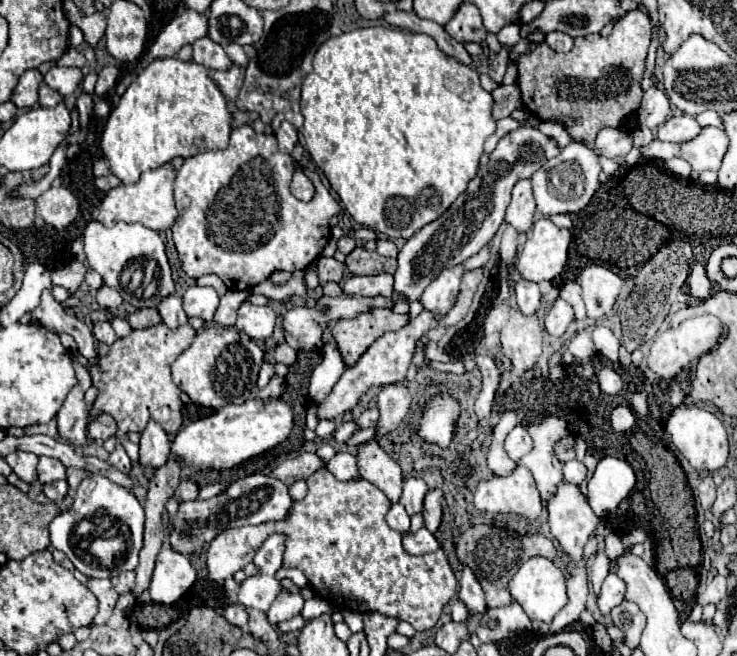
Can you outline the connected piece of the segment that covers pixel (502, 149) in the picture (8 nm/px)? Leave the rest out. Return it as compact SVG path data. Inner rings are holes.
M518 128L504 136L490 154L490 162L484 164L478 172L478 178L468 184L468 194L462 194L454 206L450 206L434 222L426 224L402 246L398 252L398 270L394 274L394 294L404 296L408 304L412 304L422 296L426 286L438 278L442 270L446 270L446 266L464 264L468 258L478 254L478 250L492 240L504 222L504 212L510 204L510 192L514 184L522 178L530 178L558 152L560 148L536 128Z

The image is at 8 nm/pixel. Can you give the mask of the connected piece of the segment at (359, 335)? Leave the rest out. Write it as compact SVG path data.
M372 310L352 320L338 320L334 326L334 340L346 366L354 366L358 358L386 332L400 330L408 324L406 314L392 310Z

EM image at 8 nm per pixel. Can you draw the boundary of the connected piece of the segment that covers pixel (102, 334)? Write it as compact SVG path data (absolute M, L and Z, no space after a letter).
M110 322L94 324L94 326L92 326L92 332L94 332L94 338L96 338L98 342L104 342L104 344L112 344L112 342L118 338L118 336L116 336L116 332L112 330Z

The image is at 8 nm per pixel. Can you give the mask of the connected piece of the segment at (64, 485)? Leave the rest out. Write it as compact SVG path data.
M56 480L44 486L44 494L52 500L52 502L62 502L62 498L68 494L68 482L66 480Z

